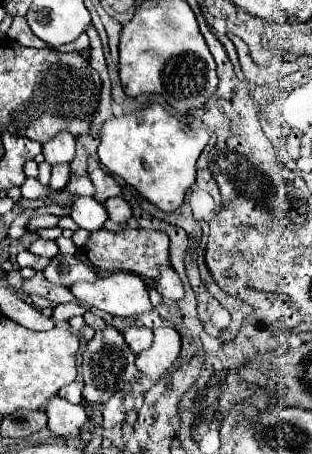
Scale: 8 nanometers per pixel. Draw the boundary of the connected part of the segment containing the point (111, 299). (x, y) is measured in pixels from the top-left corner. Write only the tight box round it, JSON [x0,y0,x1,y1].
[69,272,153,316]

